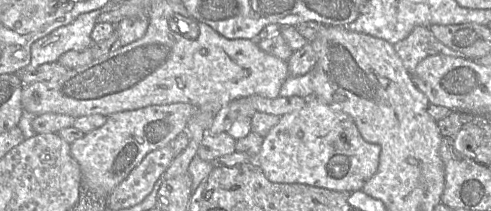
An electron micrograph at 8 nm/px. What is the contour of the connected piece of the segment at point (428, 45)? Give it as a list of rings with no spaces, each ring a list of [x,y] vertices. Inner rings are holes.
[[[416,26],[404,39],[395,43],[394,49],[401,58],[406,70],[412,74],[417,64],[427,56],[435,54],[467,58],[436,39],[429,27]]]

